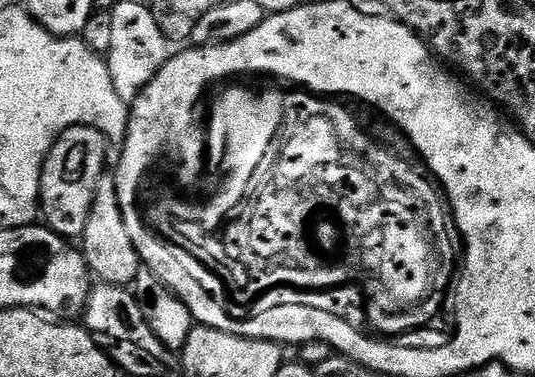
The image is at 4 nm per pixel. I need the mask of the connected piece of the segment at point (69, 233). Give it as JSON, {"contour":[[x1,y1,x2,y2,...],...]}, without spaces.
{"contour":[[76,125,59,135,51,147,41,172,40,212,48,228,66,239,80,239,87,227,87,217,95,203,102,177,106,176,105,149,107,142,98,129]]}

